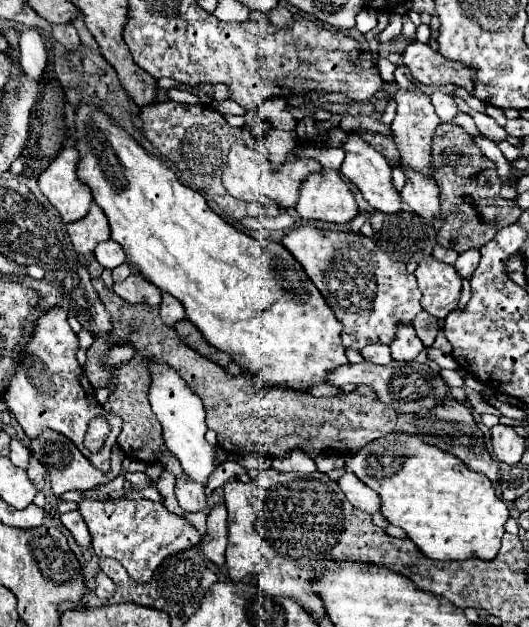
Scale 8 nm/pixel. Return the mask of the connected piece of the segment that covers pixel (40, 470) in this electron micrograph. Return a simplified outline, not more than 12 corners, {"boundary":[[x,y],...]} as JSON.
{"boundary":[[31,457],[27,475],[39,491],[45,487],[47,469]]}

